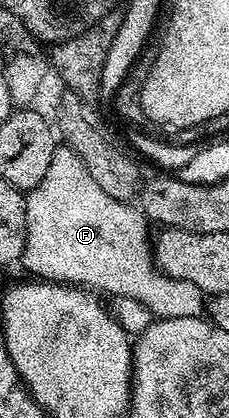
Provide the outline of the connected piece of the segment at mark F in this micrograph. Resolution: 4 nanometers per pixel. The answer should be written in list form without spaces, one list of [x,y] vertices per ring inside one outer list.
[[[67,146],[57,147],[54,158],[50,158],[50,170],[46,170],[46,178],[42,178],[42,182],[38,182],[38,186],[34,186],[32,191],[27,193],[26,199],[28,201],[28,205],[26,206],[28,233],[26,234],[26,250],[24,251],[22,264],[23,267],[26,266],[32,271],[29,273],[31,273],[33,277],[49,282],[67,282],[73,286],[83,286],[89,290],[95,290],[100,294],[108,292],[107,295],[109,297],[121,296],[122,298],[134,298],[138,302],[142,302],[142,306],[149,308],[153,317],[162,320],[166,318],[190,318],[191,316],[199,316],[205,311],[206,296],[205,293],[198,290],[198,286],[194,286],[185,280],[170,278],[157,268],[154,252],[150,247],[150,232],[148,236],[150,224],[143,211],[131,203],[110,198],[110,194],[106,194],[106,190],[102,190],[102,186],[98,186],[98,182],[94,182],[94,178],[90,178],[90,170],[86,170],[86,166],[80,161],[78,154],[73,148]]]

